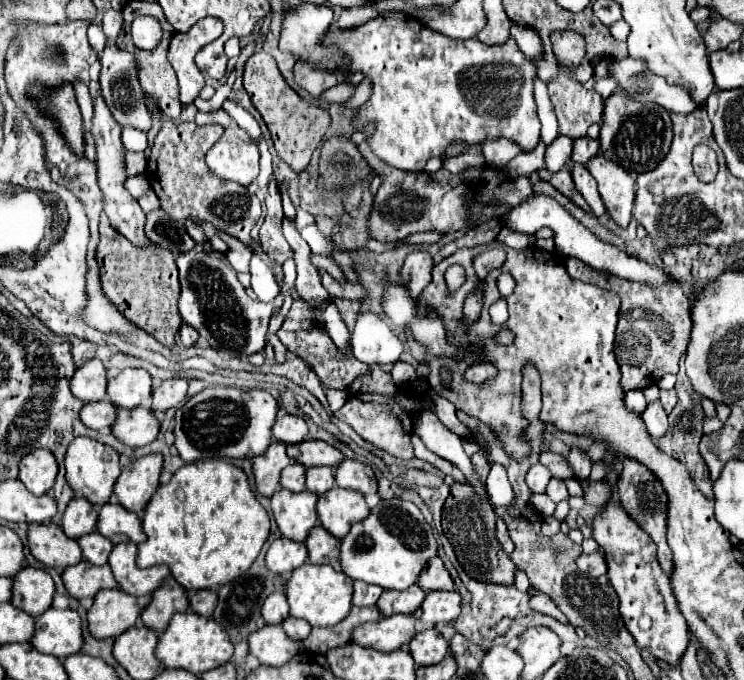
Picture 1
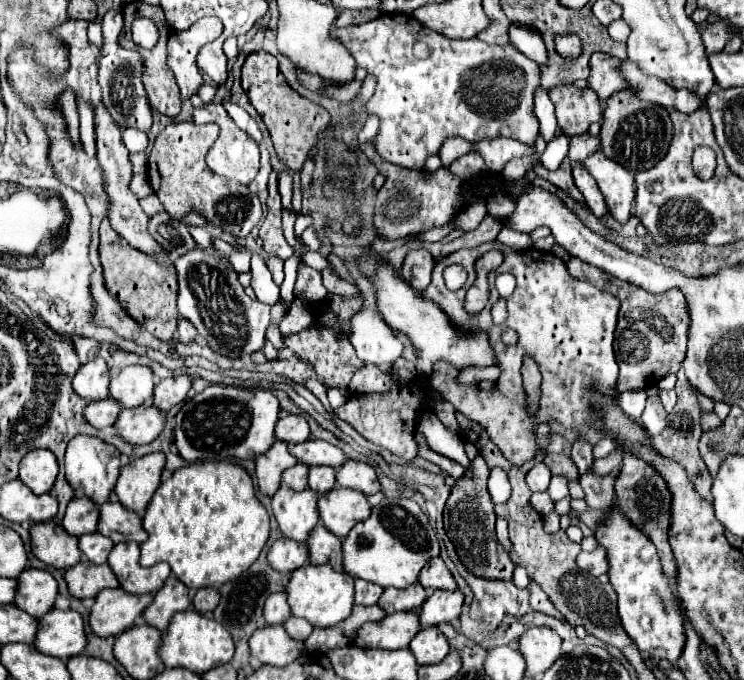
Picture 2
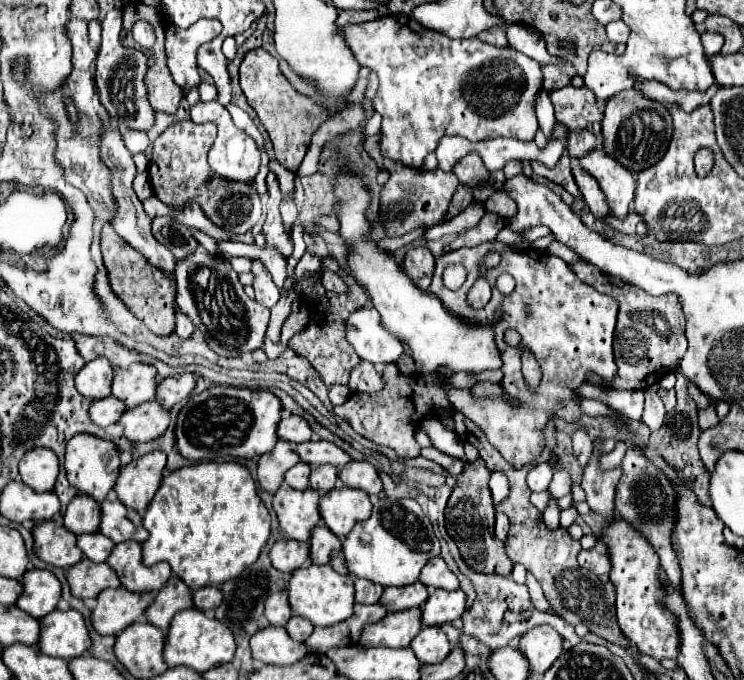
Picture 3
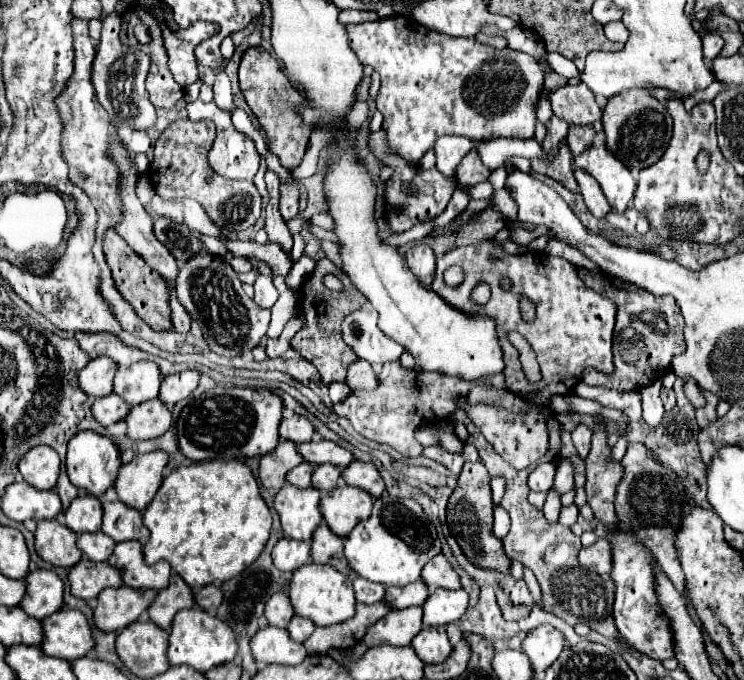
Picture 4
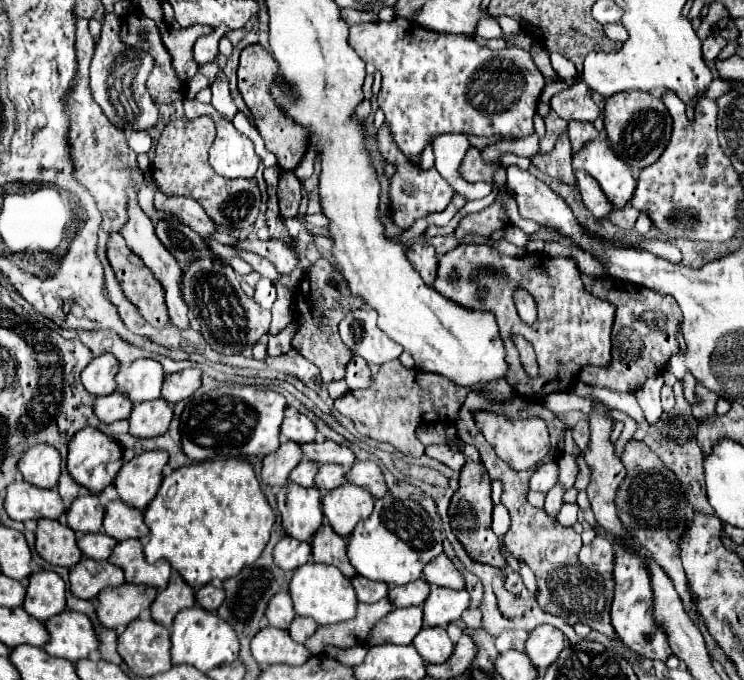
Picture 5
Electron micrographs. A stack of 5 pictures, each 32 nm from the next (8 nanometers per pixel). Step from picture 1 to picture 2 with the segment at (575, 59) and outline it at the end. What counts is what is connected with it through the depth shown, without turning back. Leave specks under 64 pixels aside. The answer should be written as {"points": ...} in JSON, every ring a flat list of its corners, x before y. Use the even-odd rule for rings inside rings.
{"points":[[558,36,556,50,564,58,576,58,580,54,580,38,578,36]]}

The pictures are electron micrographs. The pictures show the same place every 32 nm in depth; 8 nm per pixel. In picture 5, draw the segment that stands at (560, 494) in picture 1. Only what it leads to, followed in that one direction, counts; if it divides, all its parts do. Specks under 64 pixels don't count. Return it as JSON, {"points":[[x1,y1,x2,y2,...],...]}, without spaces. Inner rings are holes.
{"points":[[562,454,562,458,558,460,558,466,560,466,560,484,564,484,564,488,572,488,580,472,578,454]]}

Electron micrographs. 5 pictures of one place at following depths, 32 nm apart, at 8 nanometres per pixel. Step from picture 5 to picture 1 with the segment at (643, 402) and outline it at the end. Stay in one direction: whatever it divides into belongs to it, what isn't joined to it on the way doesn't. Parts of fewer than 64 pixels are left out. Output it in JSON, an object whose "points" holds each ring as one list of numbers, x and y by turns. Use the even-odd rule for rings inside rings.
{"points":[[658,400,646,406,646,410,642,414,642,420,644,420,644,424,646,424,646,428,648,428,648,432,650,432,650,436,654,440,660,438,668,430,666,412,664,412,664,408,662,408,662,404]]}

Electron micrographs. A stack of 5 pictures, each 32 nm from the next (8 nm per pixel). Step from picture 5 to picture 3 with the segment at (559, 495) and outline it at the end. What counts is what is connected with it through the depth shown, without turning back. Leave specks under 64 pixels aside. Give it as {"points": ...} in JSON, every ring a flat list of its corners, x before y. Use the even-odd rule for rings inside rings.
{"points":[[550,496,548,506,546,506,546,510,544,510,544,522,548,524,548,528,556,528,556,526,558,526,558,514,560,514,558,500,556,500,554,496]]}

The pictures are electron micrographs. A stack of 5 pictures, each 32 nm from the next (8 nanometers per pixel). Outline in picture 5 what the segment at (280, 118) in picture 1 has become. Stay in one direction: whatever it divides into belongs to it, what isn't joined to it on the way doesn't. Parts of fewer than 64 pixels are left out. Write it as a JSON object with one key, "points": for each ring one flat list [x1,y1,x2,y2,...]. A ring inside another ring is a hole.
{"points":[[250,44,242,50,240,54,240,64,238,64,238,88,240,94,246,102,246,106,250,108,256,128,266,144,266,148,278,158,278,166,282,170,294,170,302,156,306,154,308,148,308,130,300,128,298,124,292,124,292,120,288,120,278,108,276,104,272,104,272,98,268,96,268,84,272,84,272,80,276,78,276,62,272,60,270,52,266,52,260,44]]}

